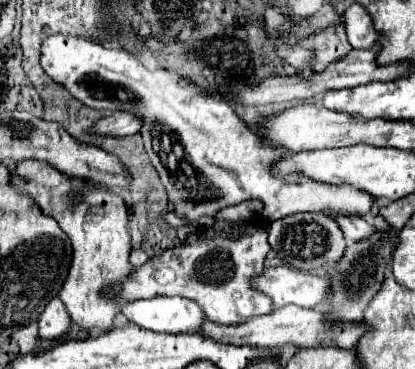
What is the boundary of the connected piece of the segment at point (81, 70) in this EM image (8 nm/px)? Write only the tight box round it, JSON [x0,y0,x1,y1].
[40,34,374,222]

